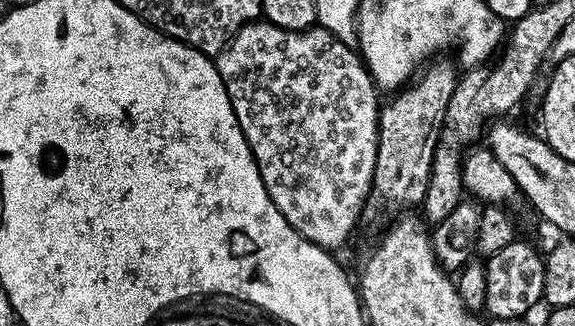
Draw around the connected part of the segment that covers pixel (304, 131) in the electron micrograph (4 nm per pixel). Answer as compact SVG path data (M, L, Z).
M265 19L252 21L249 25L243 25L237 31L237 35L228 43L226 49L218 54L217 64L219 74L225 83L225 91L233 103L233 111L237 115L237 123L249 143L249 147L255 156L255 162L259 168L261 179L273 199L273 203L285 215L285 219L305 239L312 241L325 250L336 251L351 237L355 224L360 224L363 215L363 204L371 194L371 184L375 178L375 164L379 151L379 111L381 108L380 94L377 92L376 82L371 80L371 74L367 72L362 56L352 46L346 45L341 39L337 39L327 29L314 28L297 31L285 31L281 27L271 25Z

